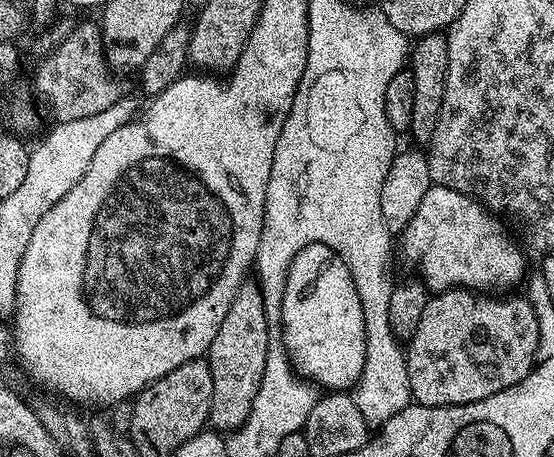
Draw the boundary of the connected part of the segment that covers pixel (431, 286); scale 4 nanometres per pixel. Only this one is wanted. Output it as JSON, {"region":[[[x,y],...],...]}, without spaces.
{"region":[[[431,185],[402,232],[402,239],[405,257],[424,270],[422,282],[429,292],[463,287],[484,293],[492,289],[488,287],[512,287],[520,278],[520,282],[525,278],[521,244],[514,235],[512,240],[511,234],[513,232],[477,199],[449,187]]]}

